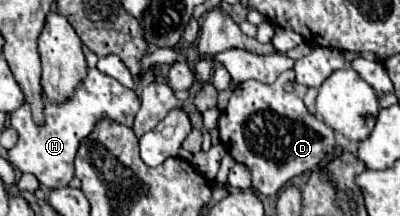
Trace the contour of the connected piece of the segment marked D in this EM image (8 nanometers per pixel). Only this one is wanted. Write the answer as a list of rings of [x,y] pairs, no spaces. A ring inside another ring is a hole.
[[[284,71],[272,85],[250,79],[250,81],[238,83],[226,109],[220,113],[218,131],[220,131],[220,141],[222,141],[224,149],[238,163],[248,165],[252,187],[266,197],[280,193],[290,179],[318,167],[324,161],[324,157],[336,149],[334,131],[306,109],[306,105],[302,101],[306,91],[308,91],[306,85],[300,85],[294,81],[294,71]],[[286,83],[292,83],[292,91],[286,91]]]

